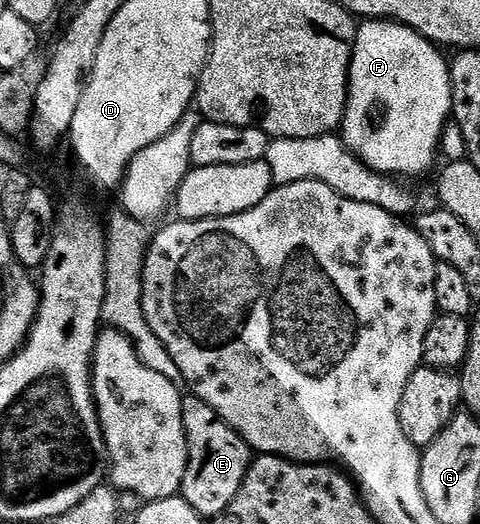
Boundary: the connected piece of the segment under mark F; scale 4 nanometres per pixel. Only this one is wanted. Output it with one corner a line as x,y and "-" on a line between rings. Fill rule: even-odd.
367,20
358,27
341,137
348,150
356,154
370,170
388,176
402,176
404,179
430,172
431,165
437,159
439,137
452,117
455,104
451,68
442,53
444,51
436,43
400,22

